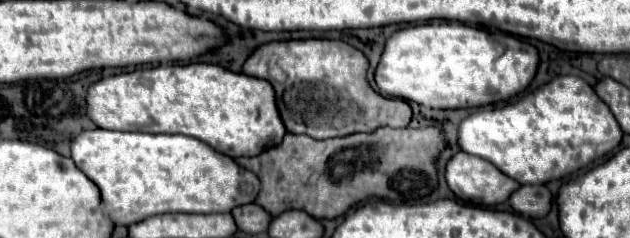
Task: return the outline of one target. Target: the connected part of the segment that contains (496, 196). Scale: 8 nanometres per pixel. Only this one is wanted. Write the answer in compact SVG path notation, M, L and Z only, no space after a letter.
M464 151L448 161L446 181L456 197L474 205L504 203L508 195L520 187L520 183L504 175L492 163Z

